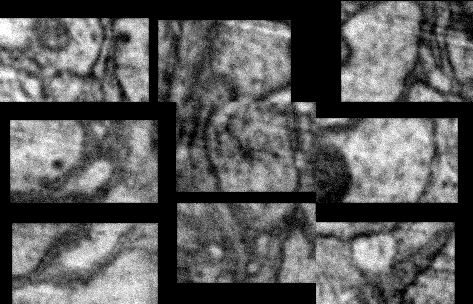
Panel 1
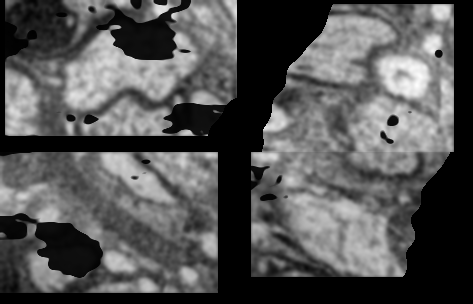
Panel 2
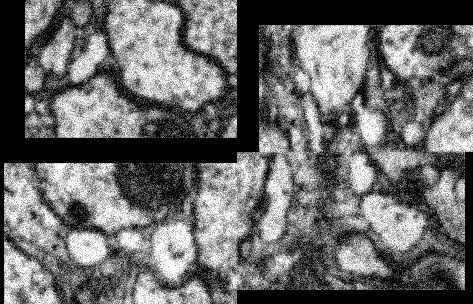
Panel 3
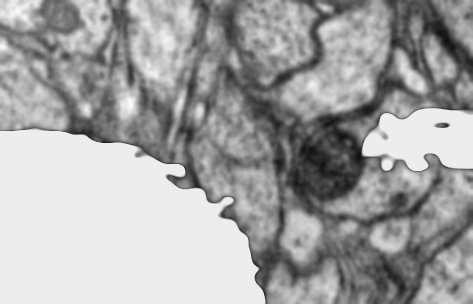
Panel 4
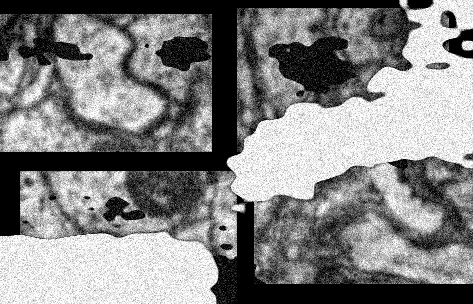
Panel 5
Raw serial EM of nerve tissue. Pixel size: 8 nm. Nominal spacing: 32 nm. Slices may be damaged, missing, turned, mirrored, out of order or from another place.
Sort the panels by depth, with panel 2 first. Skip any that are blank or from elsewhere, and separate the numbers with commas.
2, 3, 4, 5, 1

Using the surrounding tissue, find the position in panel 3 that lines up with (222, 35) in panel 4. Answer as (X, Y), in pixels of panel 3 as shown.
(272, 59)

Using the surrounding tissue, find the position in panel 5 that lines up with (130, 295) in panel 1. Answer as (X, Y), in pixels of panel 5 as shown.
(370, 255)

